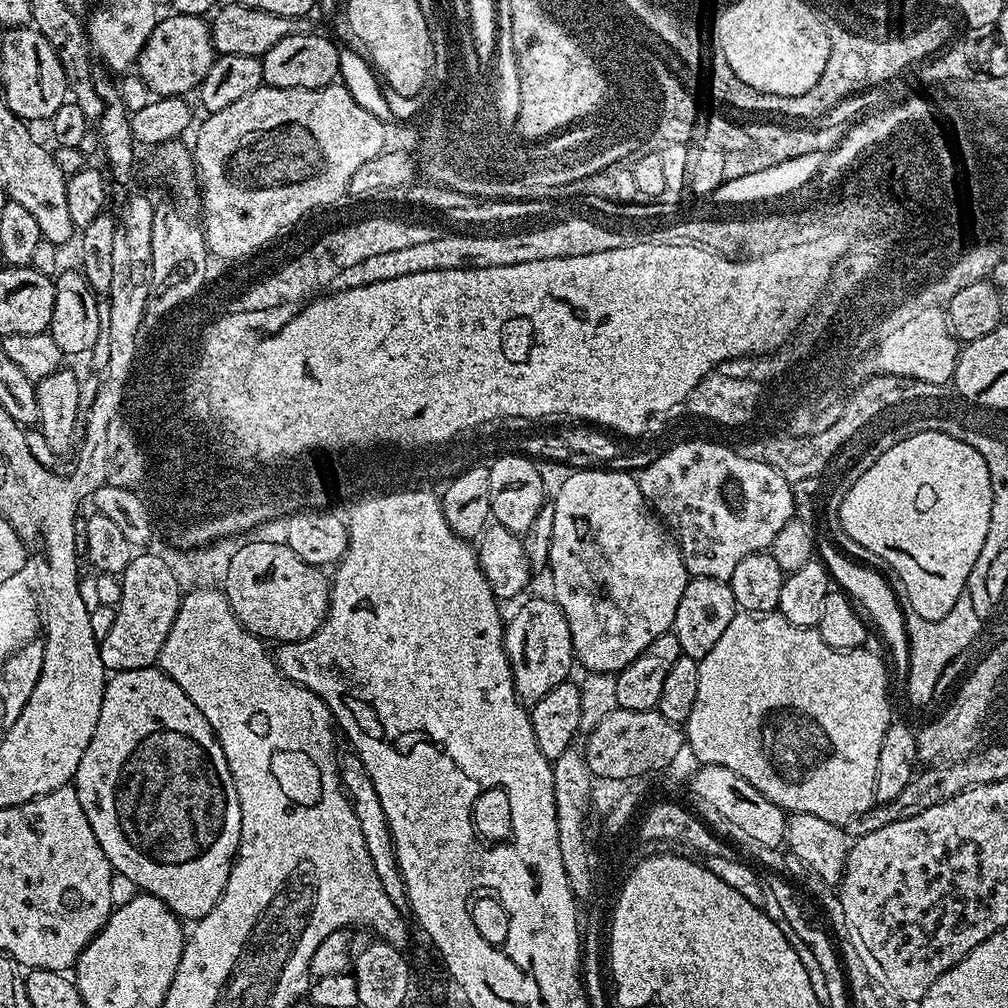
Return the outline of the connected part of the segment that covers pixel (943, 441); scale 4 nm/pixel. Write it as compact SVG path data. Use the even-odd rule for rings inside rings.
M922 432L908 436L896 445L890 446L850 486L849 492L841 502L839 517L840 525L844 527L846 534L850 534L850 538L854 538L854 542L858 542L858 546L866 546L866 550L874 550L874 554L878 554L878 558L886 558L886 562L890 562L890 566L894 566L894 574L898 574L898 578L902 578L902 586L906 586L906 598L910 598L910 606L914 606L914 610L918 610L918 614L922 614L922 618L937 620L938 618L946 618L946 614L950 614L954 602L958 602L958 598L965 595L967 588L964 587L967 586L968 580L973 579L974 562L978 562L978 554L982 554L982 546L986 542L991 505L990 473L978 450L966 442L959 441L958 438L951 437L950 434Z

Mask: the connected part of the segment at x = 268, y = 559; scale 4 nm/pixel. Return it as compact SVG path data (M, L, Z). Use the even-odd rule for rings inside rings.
M252 538L249 544L241 543L240 549L230 561L230 568L222 583L222 591L228 597L228 606L240 619L247 632L252 632L265 642L276 640L280 644L296 644L310 638L328 617L329 581L315 564L307 564L288 544L276 545Z

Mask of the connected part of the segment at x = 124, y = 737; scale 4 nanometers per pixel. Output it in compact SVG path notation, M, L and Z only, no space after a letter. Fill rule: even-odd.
M159 666L114 672L107 677L98 726L94 726L90 746L86 746L86 754L82 754L82 762L74 777L74 787L78 802L82 802L82 810L86 810L90 830L94 830L94 838L98 838L98 846L102 846L106 858L119 875L121 872L130 883L137 884L141 893L158 897L181 921L195 922L214 910L218 898L224 892L226 878L230 878L232 862L240 850L242 810L238 806L238 790L234 790L234 778L226 766L222 746L216 741L216 731L210 722L206 722L206 718L202 718L202 710L198 710L198 706L186 698L186 690L182 690L182 686L171 680Z

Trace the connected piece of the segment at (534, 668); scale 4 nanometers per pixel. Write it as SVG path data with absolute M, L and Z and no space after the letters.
M552 598L547 600L525 599L520 609L507 621L504 629L504 649L508 655L508 666L512 670L512 681L517 697L525 705L536 704L554 686L569 679L568 671L574 667L574 655L570 626L566 614Z

